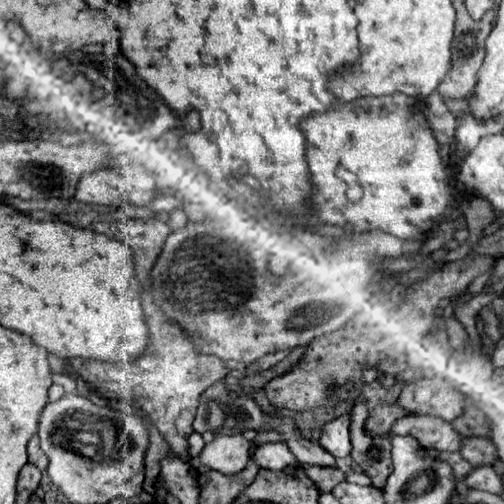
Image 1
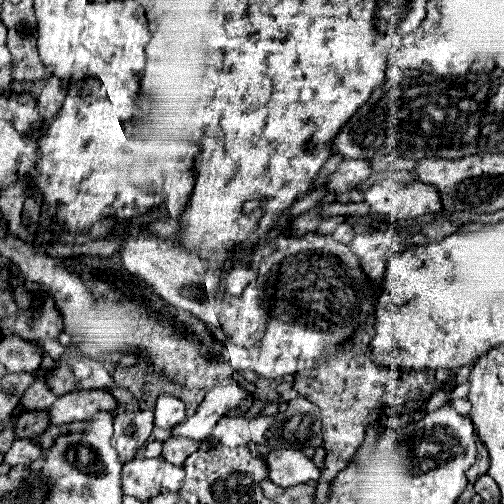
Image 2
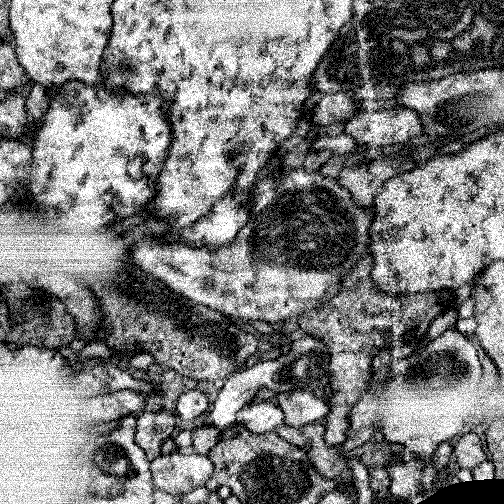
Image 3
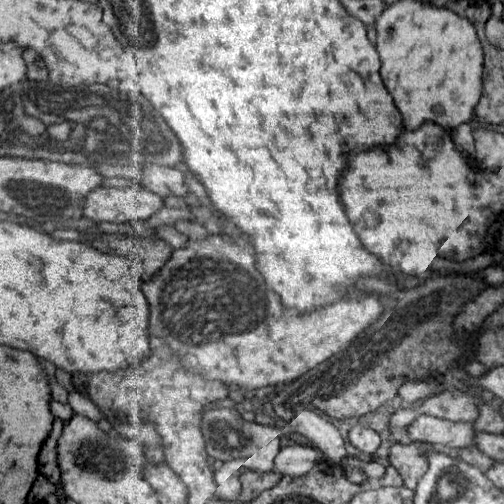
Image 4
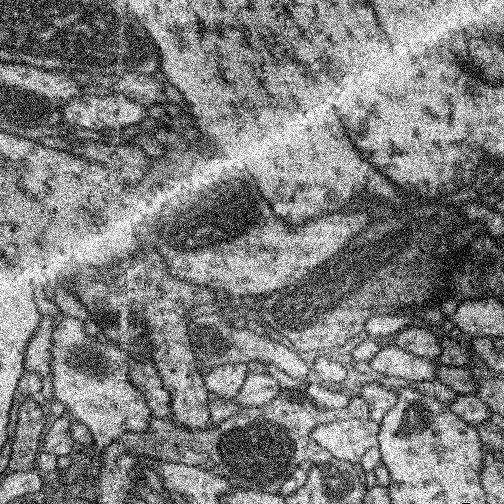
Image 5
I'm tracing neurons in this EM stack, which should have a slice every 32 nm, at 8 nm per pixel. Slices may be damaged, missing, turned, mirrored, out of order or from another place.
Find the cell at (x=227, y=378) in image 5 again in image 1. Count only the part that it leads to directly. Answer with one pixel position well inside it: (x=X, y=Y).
(x=228, y=454)

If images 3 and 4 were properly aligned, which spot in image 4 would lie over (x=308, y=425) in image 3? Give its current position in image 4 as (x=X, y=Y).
(x=252, y=473)

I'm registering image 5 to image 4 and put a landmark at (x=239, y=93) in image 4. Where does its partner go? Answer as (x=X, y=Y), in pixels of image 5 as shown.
(x=225, y=7)

